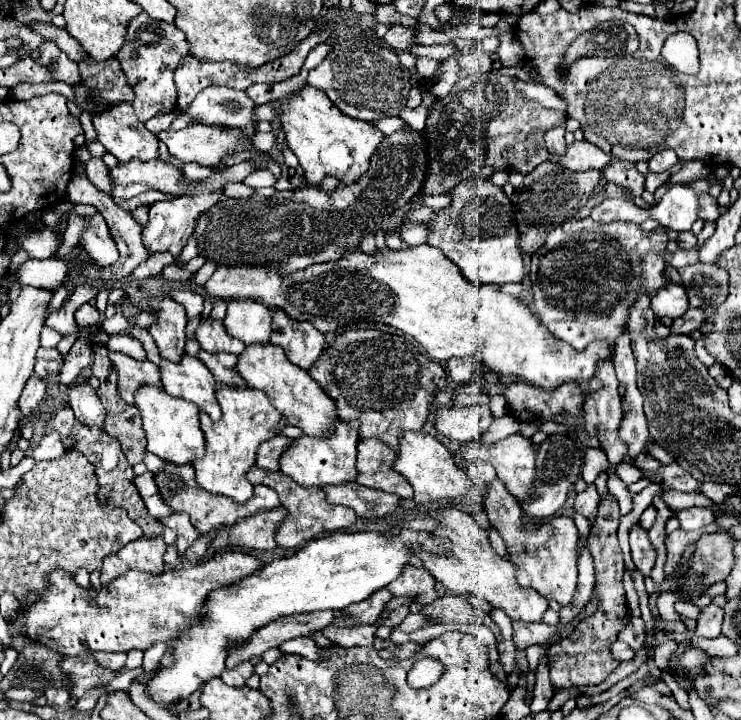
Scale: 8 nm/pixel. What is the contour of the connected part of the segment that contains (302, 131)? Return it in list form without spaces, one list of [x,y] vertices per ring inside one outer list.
[[[310,85],[302,87],[298,95],[290,97],[282,105],[280,123],[286,133],[288,147],[298,157],[308,183],[320,183],[324,177],[336,177],[344,185],[356,183],[356,179],[368,173],[370,157],[384,139],[384,133],[374,123],[350,119],[334,107],[326,93]]]

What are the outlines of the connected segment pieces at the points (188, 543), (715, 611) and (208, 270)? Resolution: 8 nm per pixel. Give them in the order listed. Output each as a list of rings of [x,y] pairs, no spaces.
[[[172,513],[170,517],[164,517],[160,519],[166,527],[174,529],[176,535],[178,535],[178,555],[184,557],[186,555],[186,549],[192,547],[192,543],[200,537],[200,531],[196,531],[188,519],[188,515],[184,513]]]
[[[710,603],[708,607],[702,609],[702,615],[696,621],[696,635],[700,635],[700,637],[718,637],[720,631],[722,631],[722,621],[724,621],[722,607]]]
[[[206,263],[194,277],[192,277],[192,285],[198,285],[198,287],[202,287],[210,277],[212,277],[212,273],[216,271],[216,265],[214,263]]]

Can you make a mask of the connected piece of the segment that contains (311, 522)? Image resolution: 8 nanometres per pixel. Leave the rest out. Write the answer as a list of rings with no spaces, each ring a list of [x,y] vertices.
[[[252,467],[248,471],[248,481],[254,483],[254,485],[268,485],[270,489],[274,489],[278,493],[280,501],[282,501],[282,507],[286,507],[288,513],[290,513],[284,519],[284,523],[278,527],[278,531],[276,531],[278,547],[292,547],[292,549],[296,549],[296,547],[312,541],[318,535],[334,533],[334,531],[340,531],[340,529],[348,529],[358,519],[356,511],[352,511],[348,507],[328,505],[326,495],[324,495],[322,489],[318,489],[318,487],[300,487],[298,483],[292,483],[292,479],[288,479],[286,475],[280,475],[280,471],[272,473],[272,471],[264,471],[260,467]]]

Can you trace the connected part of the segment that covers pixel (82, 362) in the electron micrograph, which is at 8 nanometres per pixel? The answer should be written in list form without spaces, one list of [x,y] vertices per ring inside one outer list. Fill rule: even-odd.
[[[77,339],[68,354],[64,357],[63,366],[59,375],[59,383],[68,385],[72,383],[81,371],[90,366],[93,361],[93,350],[91,343],[86,339]]]

